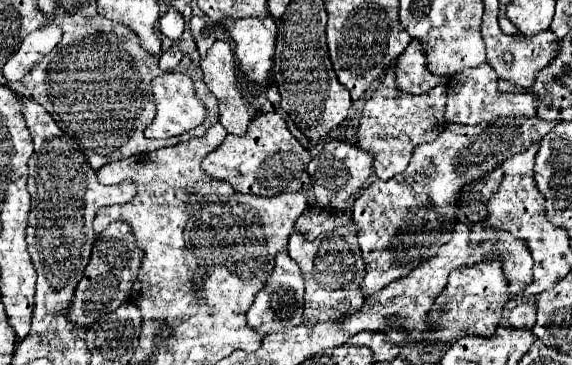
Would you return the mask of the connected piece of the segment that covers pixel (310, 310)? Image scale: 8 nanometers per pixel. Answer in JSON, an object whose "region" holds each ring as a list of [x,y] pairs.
{"region":[[[349,222],[349,226],[335,228],[329,234],[323,234],[315,238],[313,242],[303,240],[299,234],[291,234],[289,256],[301,266],[303,278],[305,278],[305,310],[303,310],[303,324],[317,324],[327,320],[343,320],[347,314],[353,314],[363,304],[363,298],[359,296],[359,286],[363,280],[365,264],[361,258],[361,250],[357,246],[357,234],[355,224]]]}

